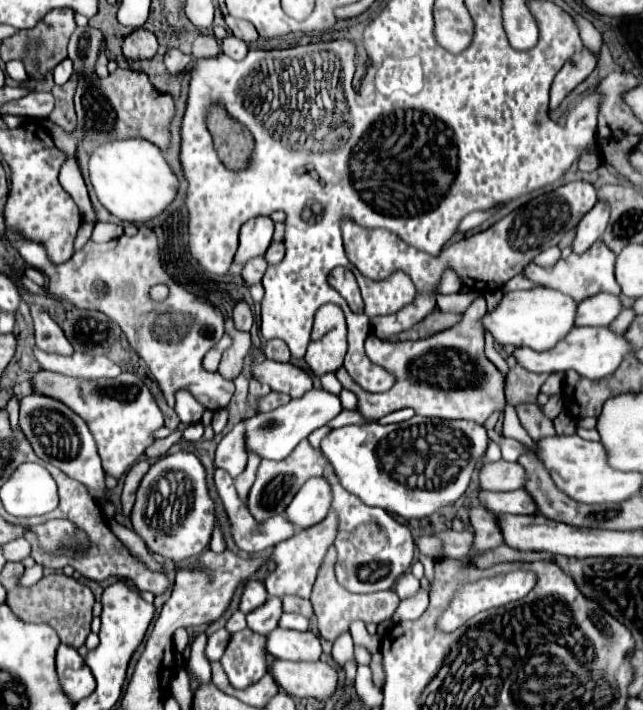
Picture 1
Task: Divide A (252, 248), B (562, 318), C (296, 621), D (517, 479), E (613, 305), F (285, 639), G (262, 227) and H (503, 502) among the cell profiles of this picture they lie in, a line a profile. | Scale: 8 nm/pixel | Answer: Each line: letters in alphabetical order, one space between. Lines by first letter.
A G
B
C
D
E
F
H

